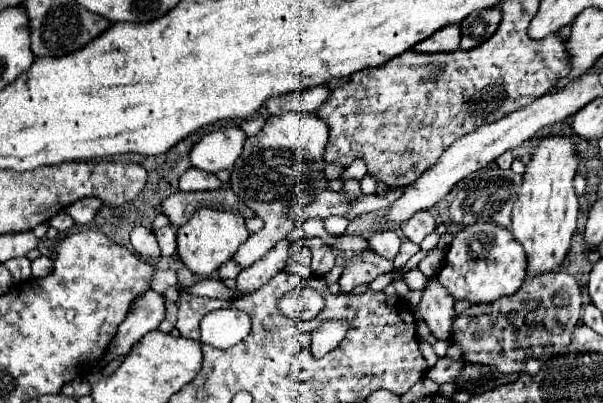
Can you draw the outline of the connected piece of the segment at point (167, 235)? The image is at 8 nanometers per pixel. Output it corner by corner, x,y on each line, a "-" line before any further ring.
166,225
166,227
158,229
154,235
158,239
162,255
166,255
166,257
174,255
174,251
176,251
176,229
170,227
170,225

